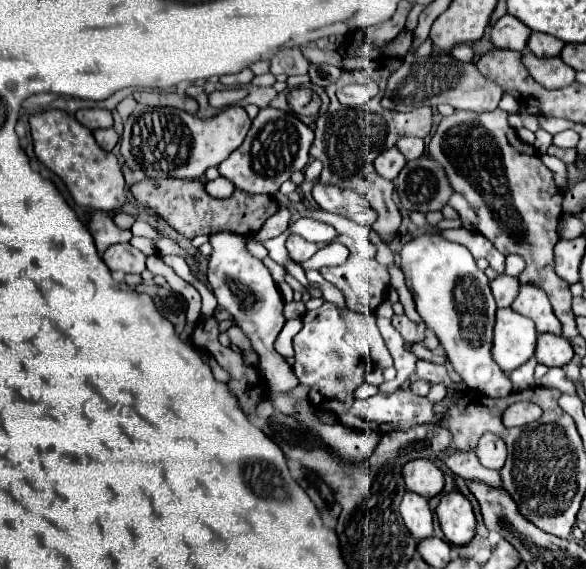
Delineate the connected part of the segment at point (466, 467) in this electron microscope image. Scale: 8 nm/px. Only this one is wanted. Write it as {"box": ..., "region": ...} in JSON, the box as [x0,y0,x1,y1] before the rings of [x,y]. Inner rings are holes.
{"box":[443,452,501,488],"region":[[[445,452],[443,462],[447,464],[447,468],[451,468],[451,472],[465,478],[467,482],[483,482],[483,484],[493,486],[493,488],[501,486],[499,472],[493,472],[493,470],[487,470],[487,468],[479,466],[479,460],[475,458],[475,452],[459,452],[459,454]]]}

